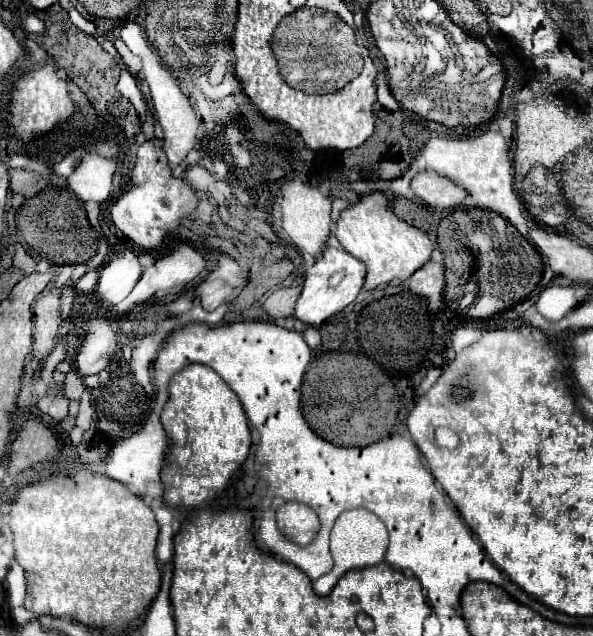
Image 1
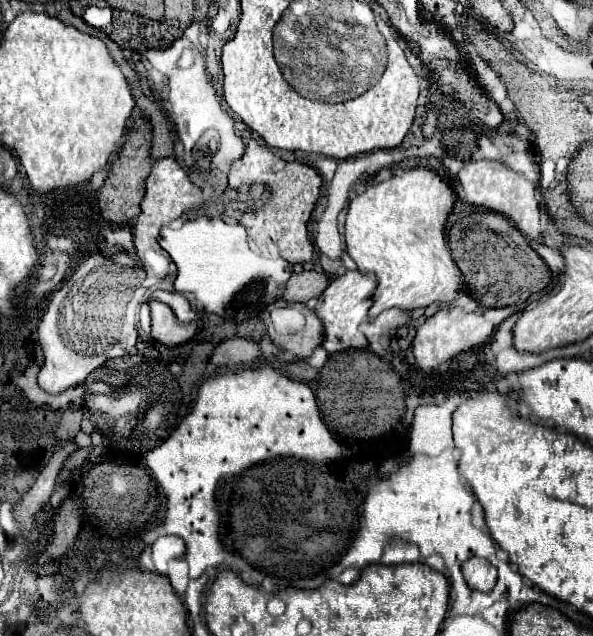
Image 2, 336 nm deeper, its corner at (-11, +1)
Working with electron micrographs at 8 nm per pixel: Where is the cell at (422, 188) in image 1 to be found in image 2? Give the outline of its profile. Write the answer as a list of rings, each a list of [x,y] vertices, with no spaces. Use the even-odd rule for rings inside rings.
[[[481,159],[481,161],[469,161],[461,169],[457,179],[459,179],[459,183],[465,191],[465,199],[469,203],[487,207],[487,209],[497,211],[497,213],[503,213],[505,217],[509,217],[517,225],[517,229],[525,237],[531,237],[537,243],[543,241],[541,207],[539,207],[539,201],[537,201],[537,187],[529,179],[525,179],[521,173],[509,169],[507,165],[503,165],[499,161]]]

